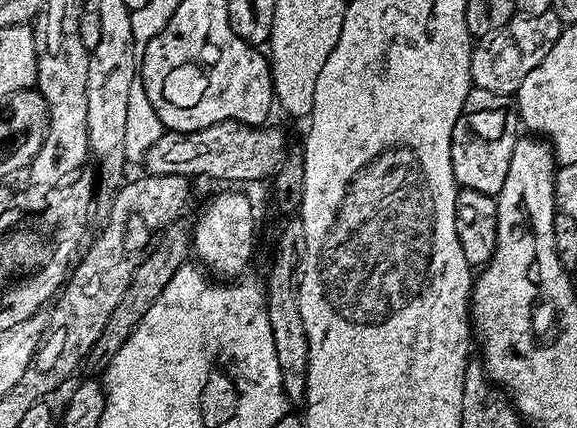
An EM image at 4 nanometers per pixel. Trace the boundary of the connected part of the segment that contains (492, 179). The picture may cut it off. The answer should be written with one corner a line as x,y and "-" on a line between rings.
471,89
469,96
464,100
462,114
456,120
452,132
452,166
454,179
458,181
459,187
498,195
500,188
504,188
504,180
508,176
508,164
512,164
512,152
516,148
519,137
520,119
515,99
508,94

